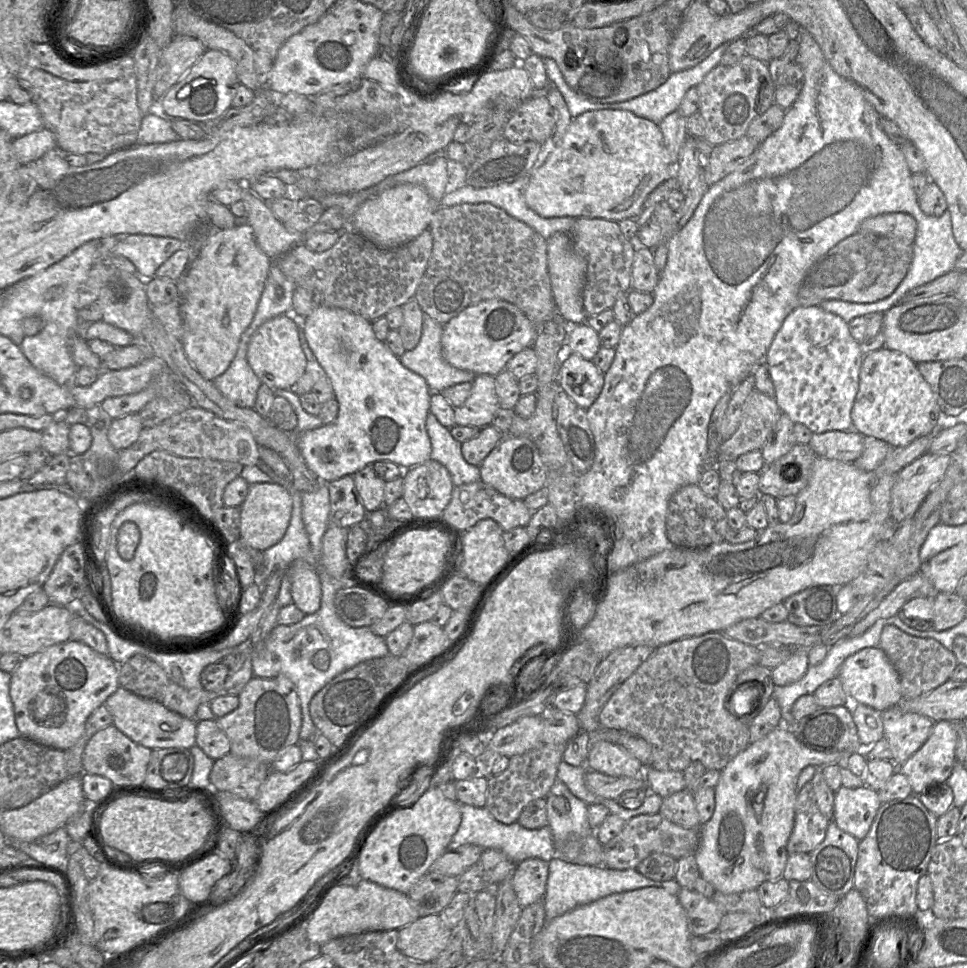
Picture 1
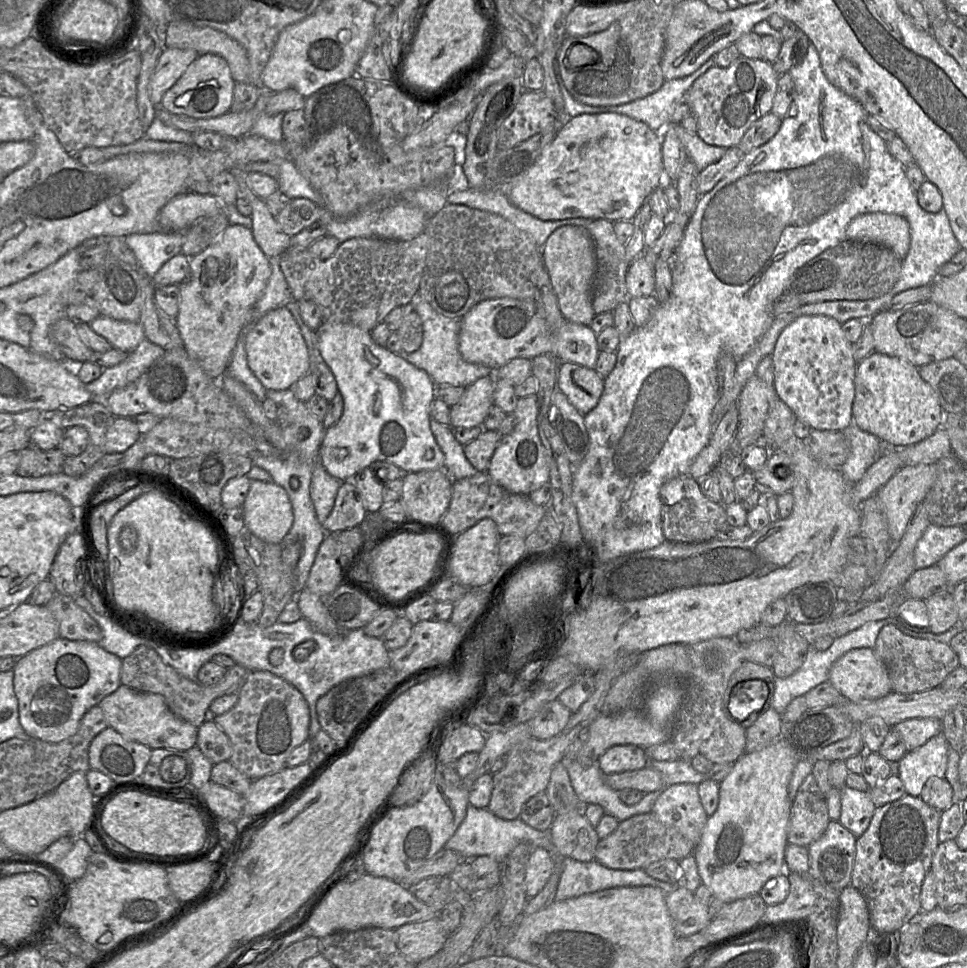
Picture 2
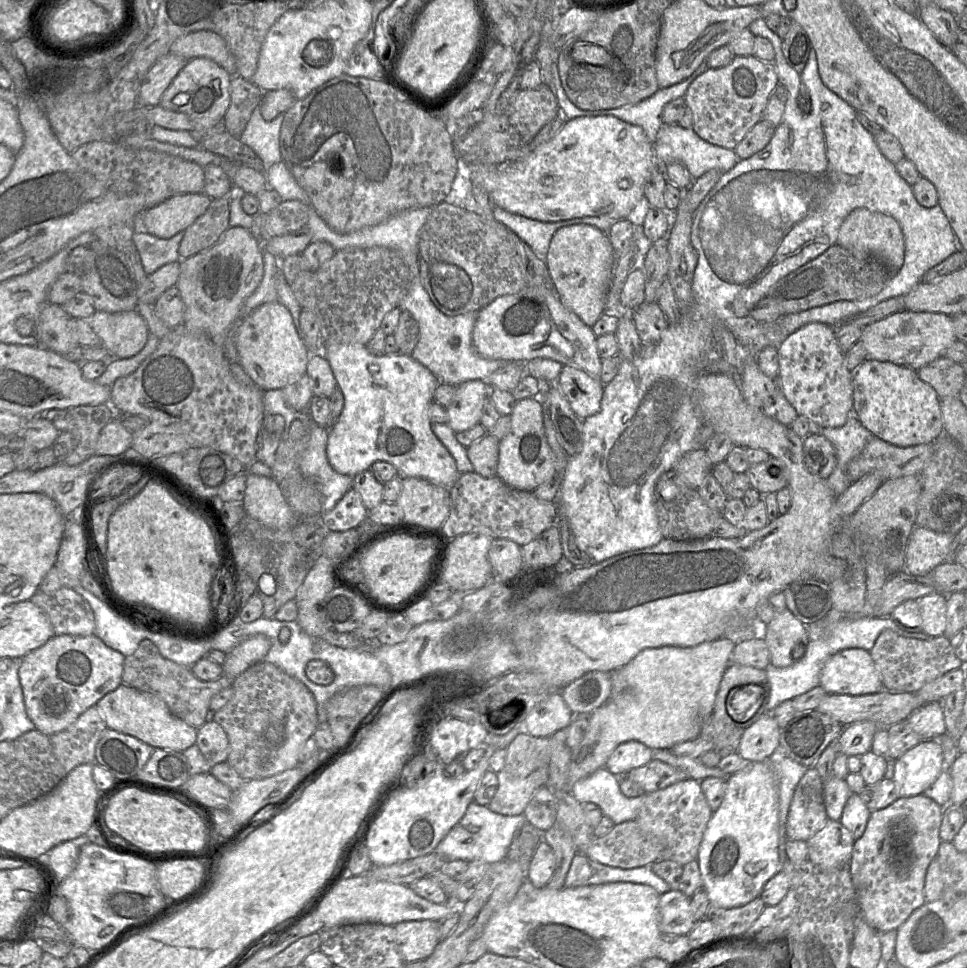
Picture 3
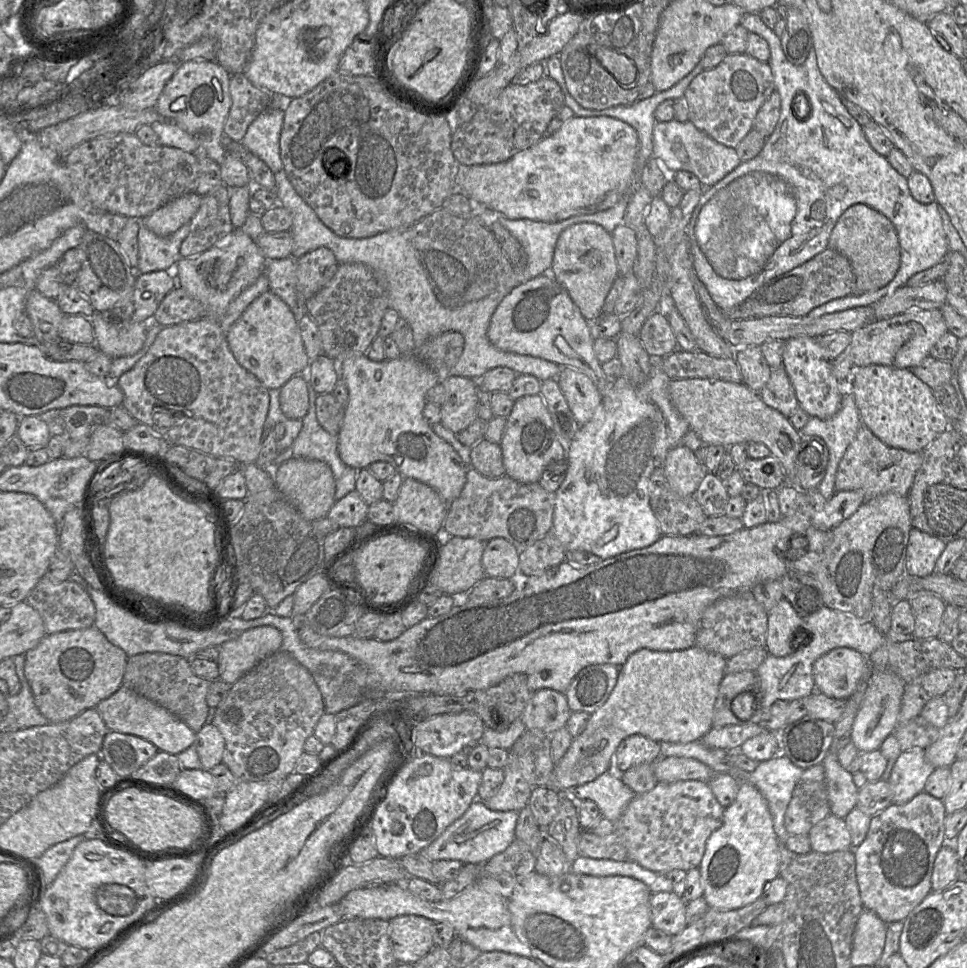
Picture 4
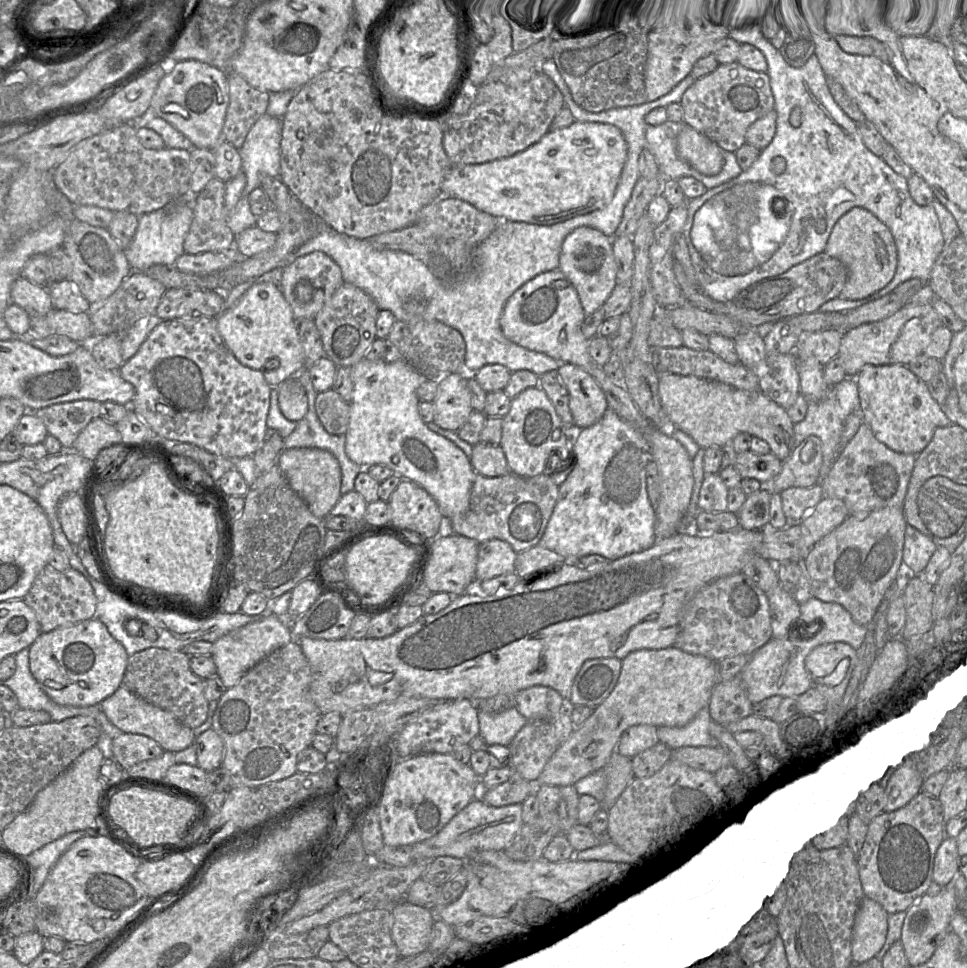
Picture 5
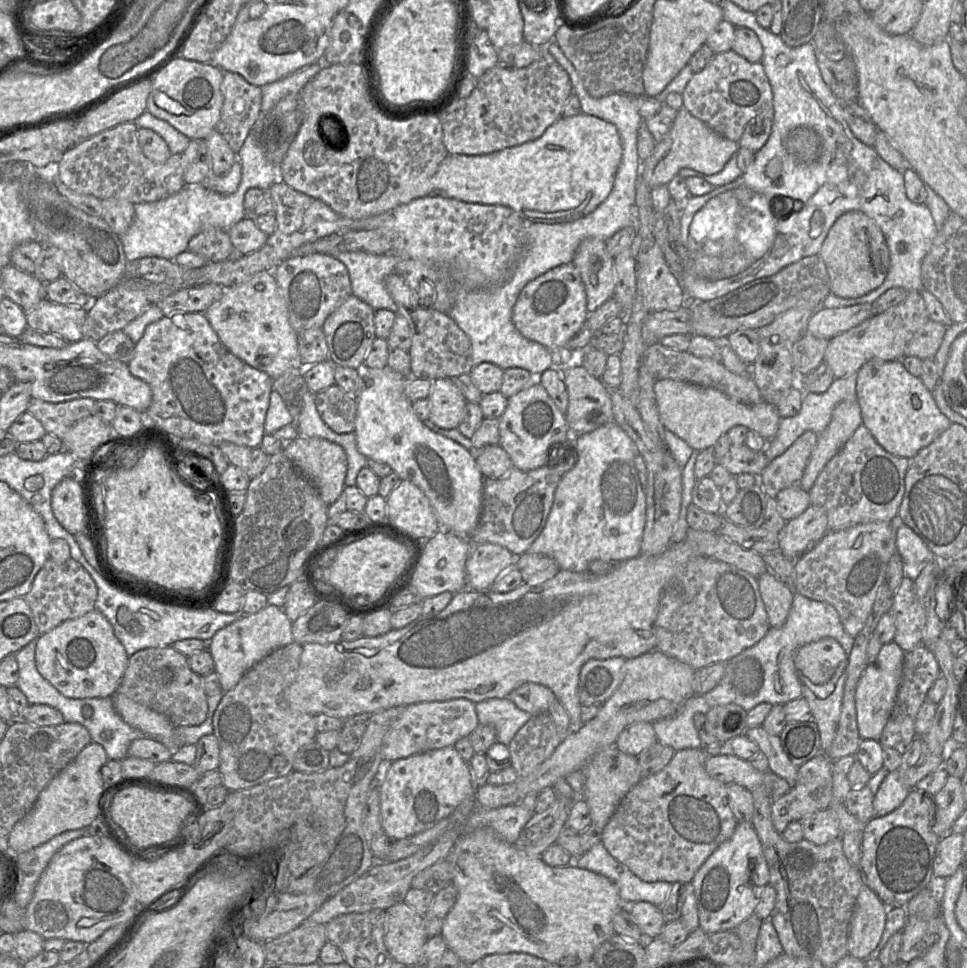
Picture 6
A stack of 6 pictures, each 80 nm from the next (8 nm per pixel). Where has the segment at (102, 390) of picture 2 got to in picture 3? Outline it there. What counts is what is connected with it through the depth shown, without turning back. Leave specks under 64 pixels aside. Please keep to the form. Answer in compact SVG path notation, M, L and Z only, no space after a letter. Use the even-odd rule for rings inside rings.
M149 333L145 346L138 354L125 359L110 359L106 363L105 371L95 382L102 386L111 387L117 379L132 374L156 350L158 343L159 339Z

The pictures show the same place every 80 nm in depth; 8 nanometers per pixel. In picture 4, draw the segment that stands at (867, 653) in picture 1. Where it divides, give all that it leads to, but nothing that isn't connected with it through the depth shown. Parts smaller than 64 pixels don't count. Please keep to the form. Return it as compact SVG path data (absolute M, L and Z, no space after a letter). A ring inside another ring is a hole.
M839 647L819 657L813 664L812 674L816 691L831 698L847 700L864 681L868 685L870 663L868 657L860 652L847 647Z

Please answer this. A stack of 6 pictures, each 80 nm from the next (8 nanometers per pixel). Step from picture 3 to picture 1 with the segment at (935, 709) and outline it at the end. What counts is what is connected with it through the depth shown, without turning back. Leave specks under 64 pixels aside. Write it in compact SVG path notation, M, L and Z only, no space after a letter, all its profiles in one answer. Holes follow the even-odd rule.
M890 707L882 712L883 737L887 740L892 752L892 762L902 765L926 742L932 733L935 721L932 719L910 712L903 712L897 707Z

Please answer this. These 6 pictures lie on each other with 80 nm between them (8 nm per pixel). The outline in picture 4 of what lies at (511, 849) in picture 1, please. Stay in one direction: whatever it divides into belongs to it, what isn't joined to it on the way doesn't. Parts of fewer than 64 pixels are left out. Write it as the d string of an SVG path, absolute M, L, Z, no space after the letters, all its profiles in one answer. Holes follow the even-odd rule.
M477 798L468 810L422 852L432 862L459 860L464 864L483 865L495 855L505 851L515 840L517 811L493 811Z

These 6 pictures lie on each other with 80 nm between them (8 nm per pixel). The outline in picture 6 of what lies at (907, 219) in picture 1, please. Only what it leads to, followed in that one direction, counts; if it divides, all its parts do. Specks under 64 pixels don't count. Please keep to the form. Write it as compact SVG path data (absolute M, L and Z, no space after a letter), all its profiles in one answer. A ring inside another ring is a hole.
M859 211L837 218L818 255L827 267L831 293L842 298L857 298L875 290L884 282L890 266L884 235L871 218Z

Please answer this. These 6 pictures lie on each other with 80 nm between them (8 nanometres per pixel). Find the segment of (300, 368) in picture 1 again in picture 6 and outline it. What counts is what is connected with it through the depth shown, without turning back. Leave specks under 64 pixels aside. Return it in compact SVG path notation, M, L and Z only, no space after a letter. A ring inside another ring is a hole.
M262 271L250 280L228 288L220 300L204 313L223 346L248 366L267 374L272 380L279 378L289 368L298 365L298 333L289 322L285 301L272 272Z

